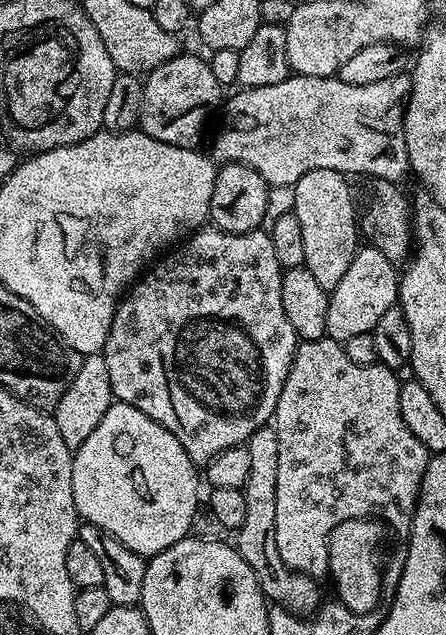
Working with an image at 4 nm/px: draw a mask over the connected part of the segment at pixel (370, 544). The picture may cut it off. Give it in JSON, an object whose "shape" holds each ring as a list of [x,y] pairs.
{"shape":[[[376,517],[347,519],[329,535],[326,544],[326,567],[332,570],[336,595],[344,602],[343,610],[353,616],[377,610],[380,603],[380,542],[384,539],[385,524]]]}

